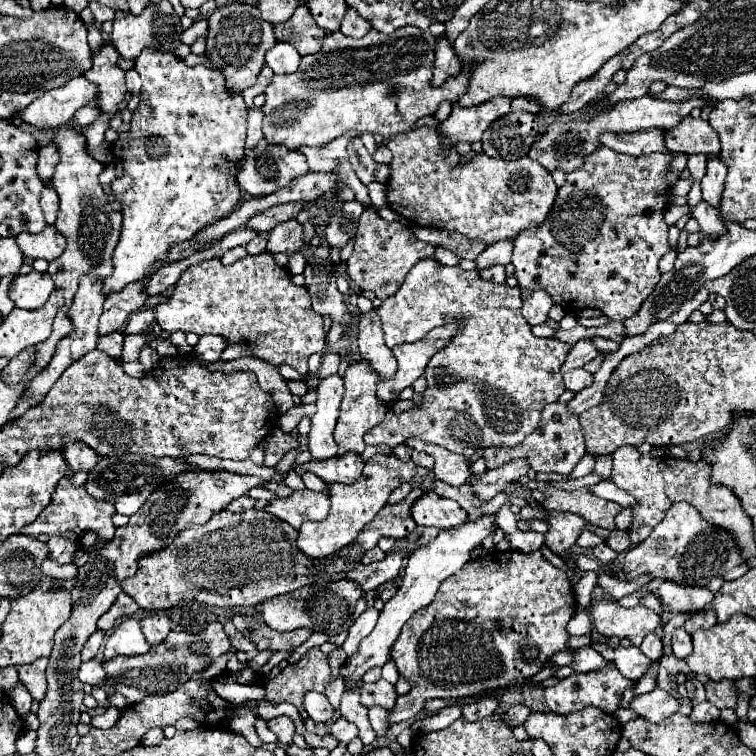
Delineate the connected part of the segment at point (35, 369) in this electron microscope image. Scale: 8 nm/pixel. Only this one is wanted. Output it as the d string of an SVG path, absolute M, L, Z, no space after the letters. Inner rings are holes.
M62 126L56 130L54 142L58 144L58 150L60 150L60 164L56 166L54 176L52 176L52 188L60 196L60 212L58 212L58 220L54 226L68 240L68 246L56 260L50 262L48 274L52 276L56 288L64 292L66 304L58 310L58 314L54 318L52 334L36 346L36 364L26 372L24 378L34 378L38 372L42 372L48 366L50 358L54 356L56 342L72 332L72 322L66 316L66 312L78 290L80 276L90 274L90 276L106 278L112 272L112 262L110 262L112 250L118 244L120 228L122 228L122 214L110 208L108 196L104 194L104 190L98 182L98 174L104 170L104 166L88 156L84 136L80 132L76 132L72 126Z

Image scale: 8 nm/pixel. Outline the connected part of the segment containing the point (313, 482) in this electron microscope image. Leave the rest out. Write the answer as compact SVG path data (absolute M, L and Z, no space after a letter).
M306 472L304 476L302 476L302 480L304 480L304 484L306 484L306 488L308 490L314 490L314 492L322 492L324 488L326 488L326 482L324 480L320 480L316 474L312 474L312 472Z

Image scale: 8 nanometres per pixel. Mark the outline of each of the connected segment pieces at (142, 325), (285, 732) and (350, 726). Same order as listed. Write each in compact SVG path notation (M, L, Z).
M138 310L128 318L128 324L124 328L124 334L144 334L154 324L154 310Z
M278 716L278 718L268 720L268 728L278 736L278 742L282 746L292 744L292 736L294 736L296 728L294 728L294 722L288 716Z
M340 718L332 726L332 736L336 736L338 742L348 744L348 742L352 742L358 736L358 728L356 728L354 722L348 722L346 718Z

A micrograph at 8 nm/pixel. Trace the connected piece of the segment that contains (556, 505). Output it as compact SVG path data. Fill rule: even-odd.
M548 486L544 492L544 502L542 506L546 510L556 510L556 512L572 512L582 518L586 518L590 524L596 524L606 530L614 530L614 518L622 510L620 504L604 500L588 488L578 488L578 490L560 490L554 486Z

